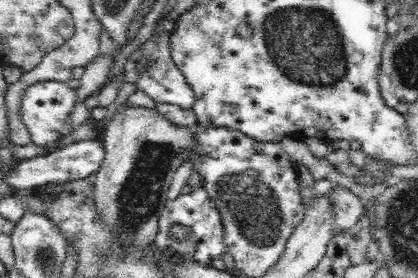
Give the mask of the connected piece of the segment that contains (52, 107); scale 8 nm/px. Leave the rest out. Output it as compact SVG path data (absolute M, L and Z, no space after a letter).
M57 80L40 81L31 84L24 90L19 117L29 130L34 144L52 148L58 140L73 132L74 128L71 128L67 118L74 108L76 99L76 91L67 82Z

